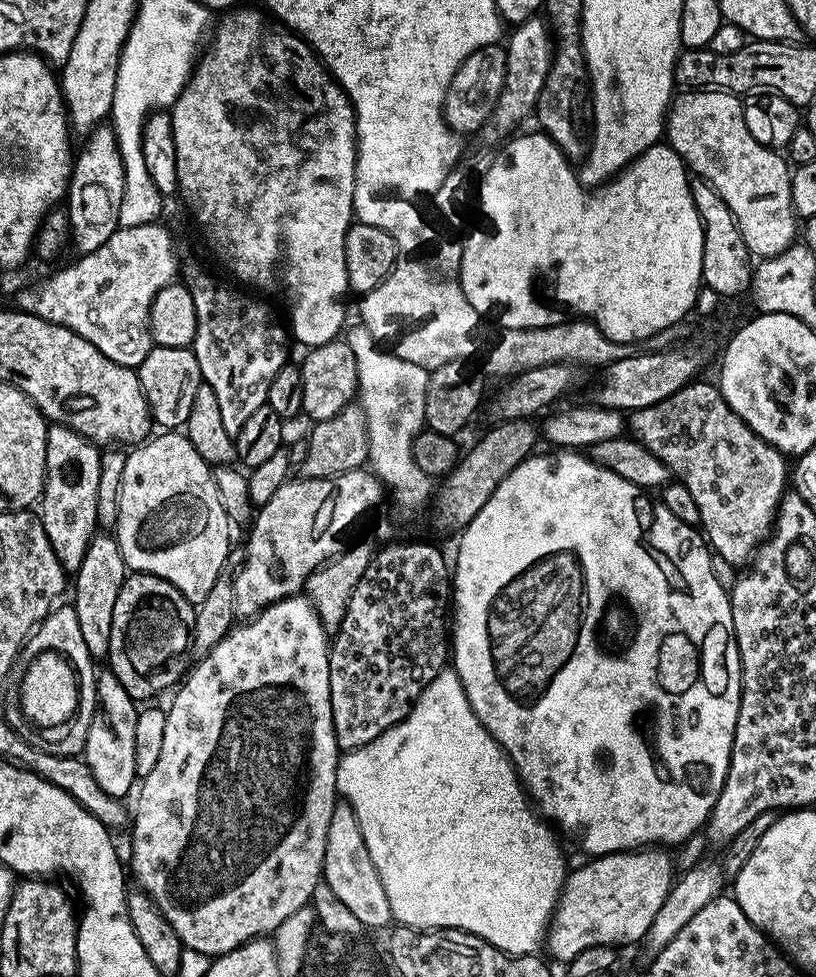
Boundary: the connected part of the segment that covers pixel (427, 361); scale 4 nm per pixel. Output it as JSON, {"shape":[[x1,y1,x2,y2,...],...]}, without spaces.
{"shape":[[401,255,384,280,359,300,359,319,374,338,384,340,393,336,394,328,409,328,405,346,396,350,406,361,432,371,446,362,471,357,474,330,482,318,473,310,459,283,434,276,429,265]]}

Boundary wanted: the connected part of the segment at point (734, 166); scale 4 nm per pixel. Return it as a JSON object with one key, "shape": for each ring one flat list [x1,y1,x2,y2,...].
{"shape":[[684,90,679,96,680,93,670,104,674,109,674,116,666,116,666,142,674,142,672,149,684,157,685,165,697,177,706,174,706,178,710,176,714,180,714,186,718,186,716,193,721,198,726,198,726,202,730,202,729,208,734,208,734,214,738,214,736,225,745,238,764,244,768,240,768,231,772,228,771,251,778,253,791,247,798,236,798,220,790,211,792,182,789,161,779,151,766,147,762,142,754,144,754,138,750,138,750,132,746,132,746,122,742,122,744,106,738,106,738,101,741,100,739,95,730,98,727,90]]}

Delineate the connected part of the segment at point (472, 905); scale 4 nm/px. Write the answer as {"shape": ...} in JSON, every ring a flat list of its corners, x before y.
{"shape":[[442,670,436,675,434,682,430,682,424,693,416,699,412,713,403,722,395,724,366,746,345,751,338,760,337,781,343,799,351,804,362,826,366,850,370,850,370,858,374,858,374,866,382,878,393,921,406,928,421,930,457,928,490,942,512,956,526,956,535,953,539,944,541,947,542,933,550,923,558,899,555,891,543,892,544,880,552,880,556,872,565,871,564,856,560,853,555,838,548,833,549,825,534,811,511,760,501,750,500,743,488,733,486,726,482,726,482,722,474,714,464,687,454,670]]}

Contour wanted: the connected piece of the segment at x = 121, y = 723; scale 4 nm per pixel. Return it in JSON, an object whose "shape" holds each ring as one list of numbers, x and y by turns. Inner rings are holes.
{"shape":[[110,670,101,671,98,676,99,683,103,685,102,700,104,708,112,716,120,716,116,724,108,720,97,719,86,728,88,737,84,740,84,753,82,759,88,764,91,774,106,794,119,798,127,797,127,792,137,783,136,763,134,762,134,726,135,719,127,720,124,715,132,708,132,700,128,697,129,689,123,684,116,683,116,676],[104,684,108,684,104,688]]}

